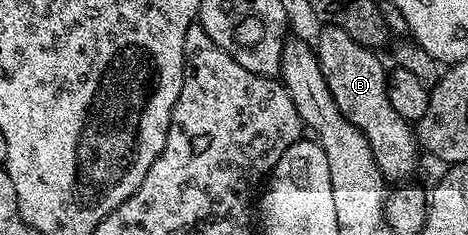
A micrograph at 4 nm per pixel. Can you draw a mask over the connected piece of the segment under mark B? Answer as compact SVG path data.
M328 25L320 29L315 43L315 55L317 65L323 70L323 78L327 82L327 90L331 90L331 98L335 98L335 106L339 106L341 113L353 123L359 131L367 137L373 151L375 162L382 173L391 179L401 182L405 175L417 164L417 152L419 145L417 137L411 131L410 121L404 120L395 110L395 106L389 104L389 86L387 83L387 68L381 65L381 60L372 48L365 48L347 30L339 30L339 26Z

